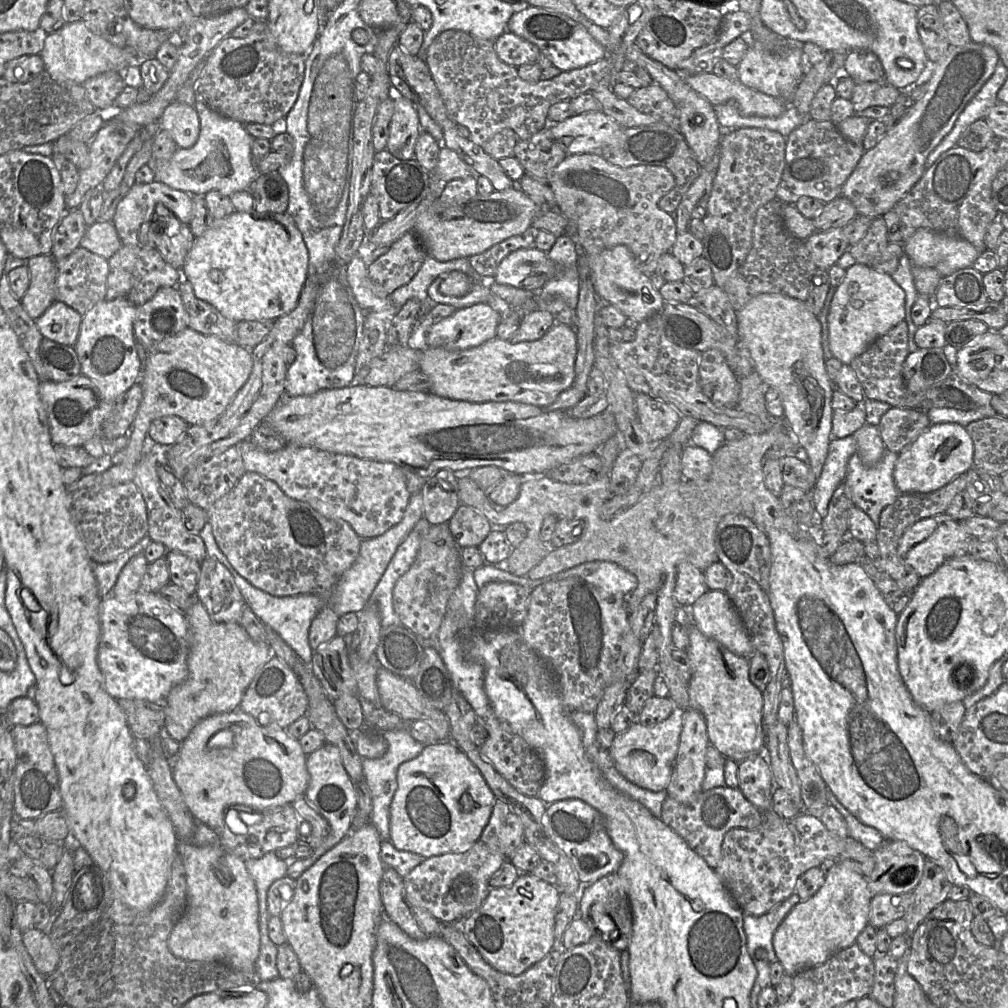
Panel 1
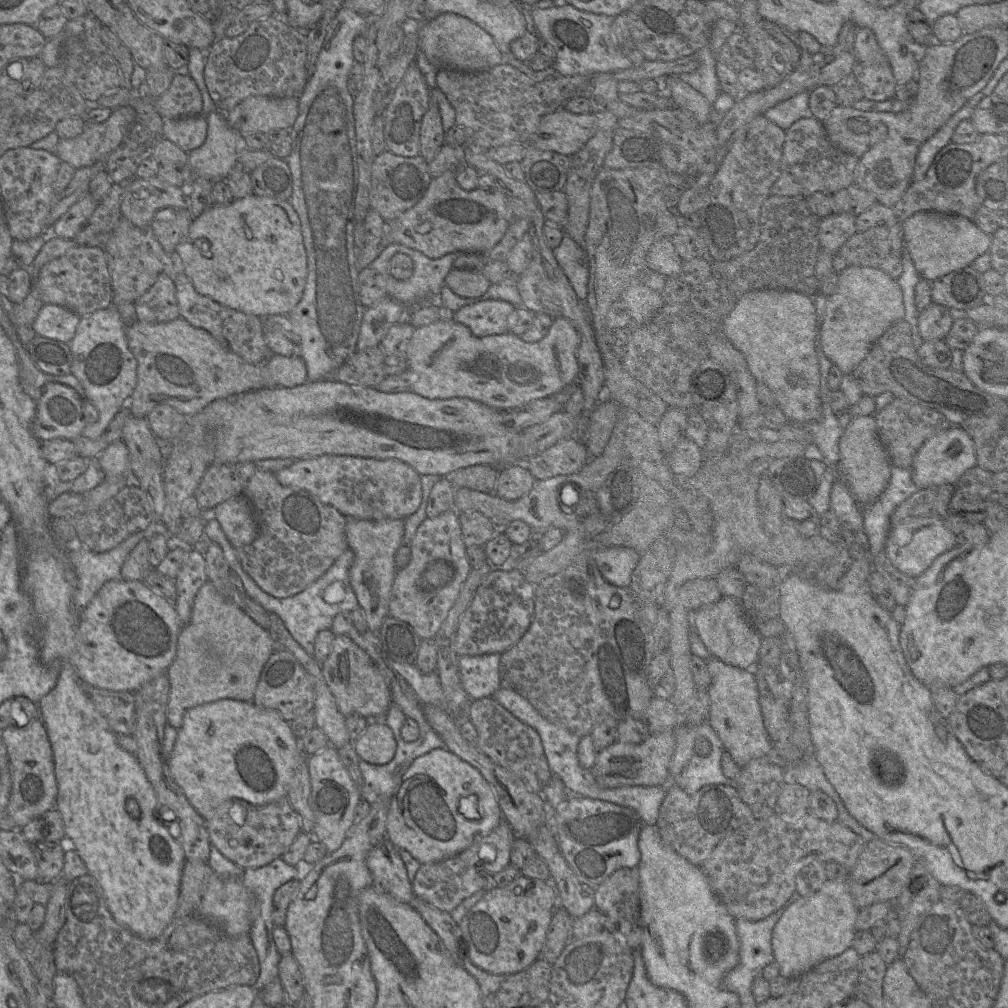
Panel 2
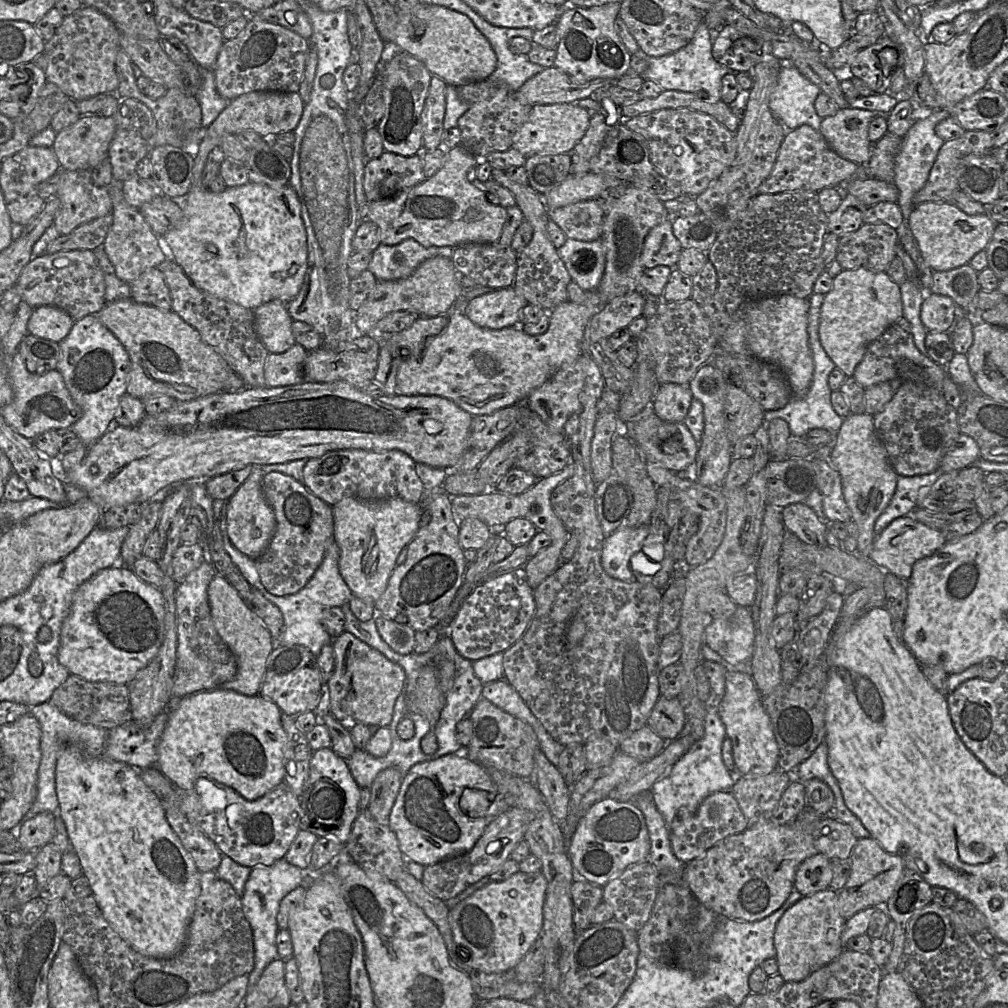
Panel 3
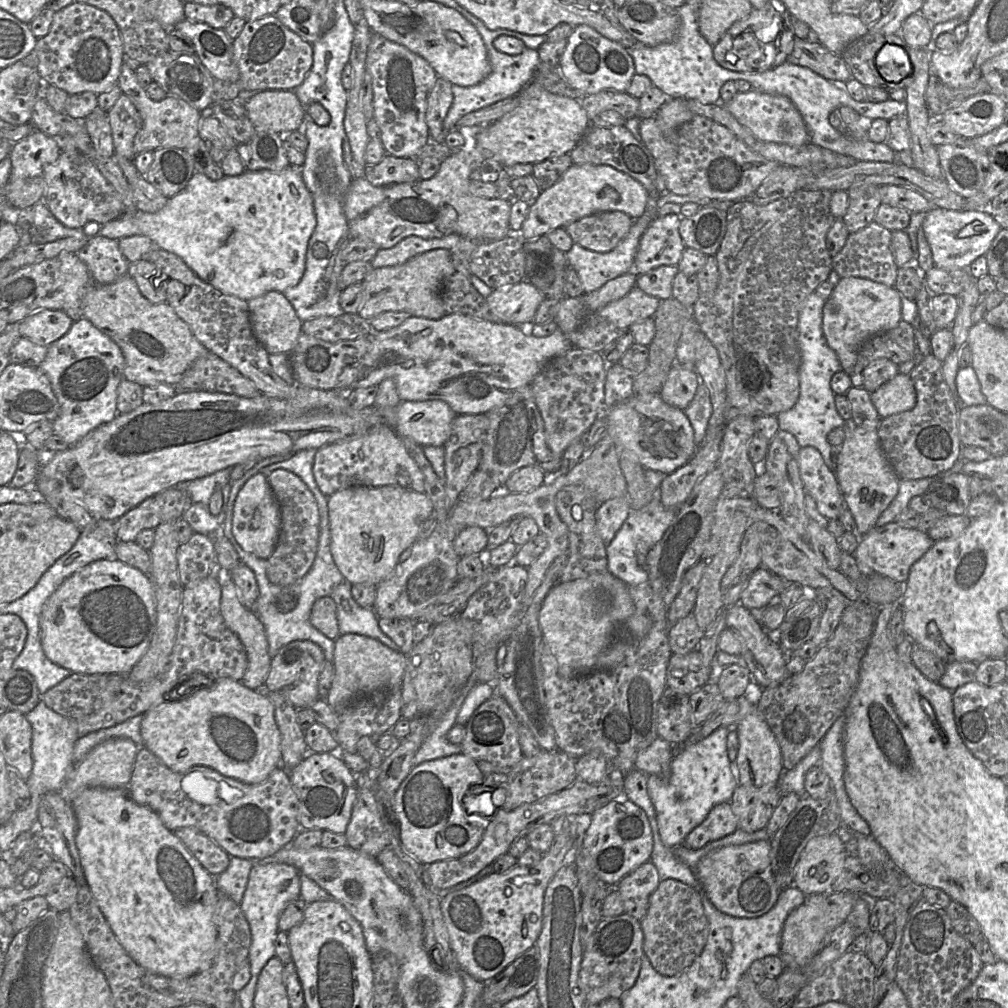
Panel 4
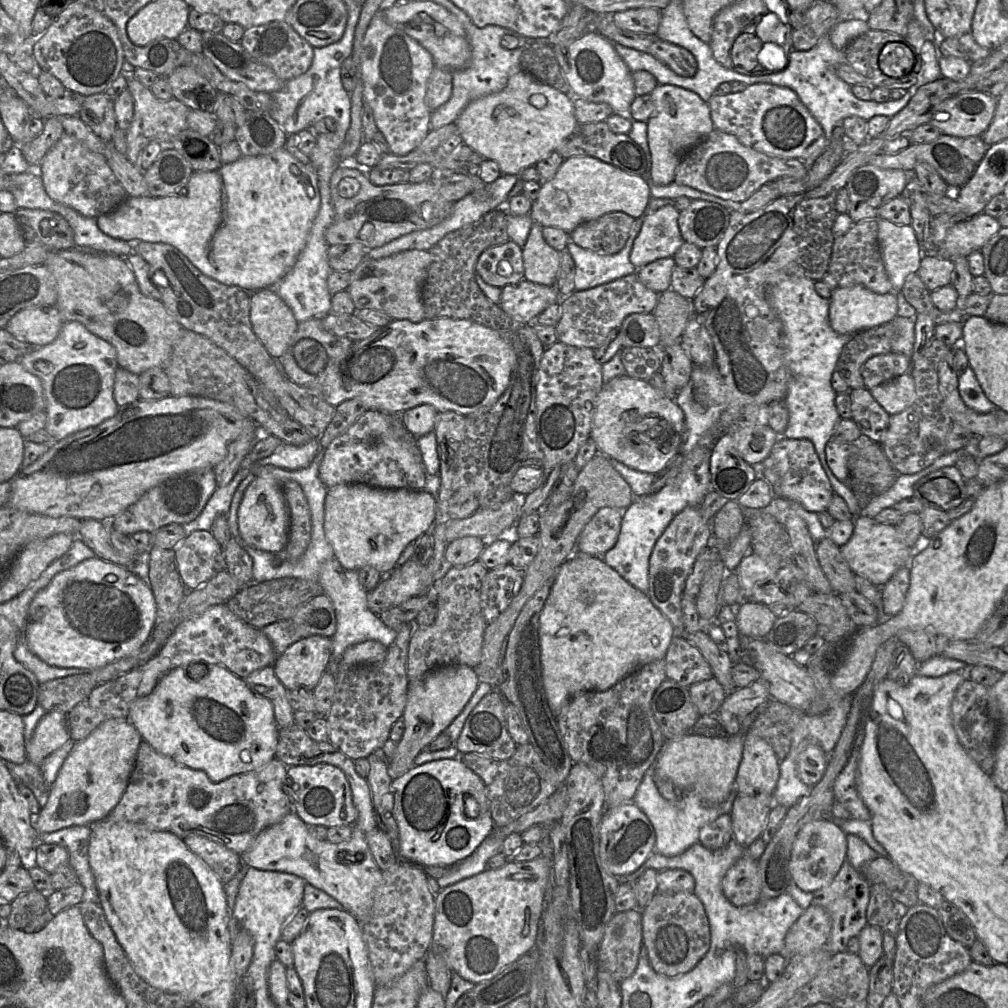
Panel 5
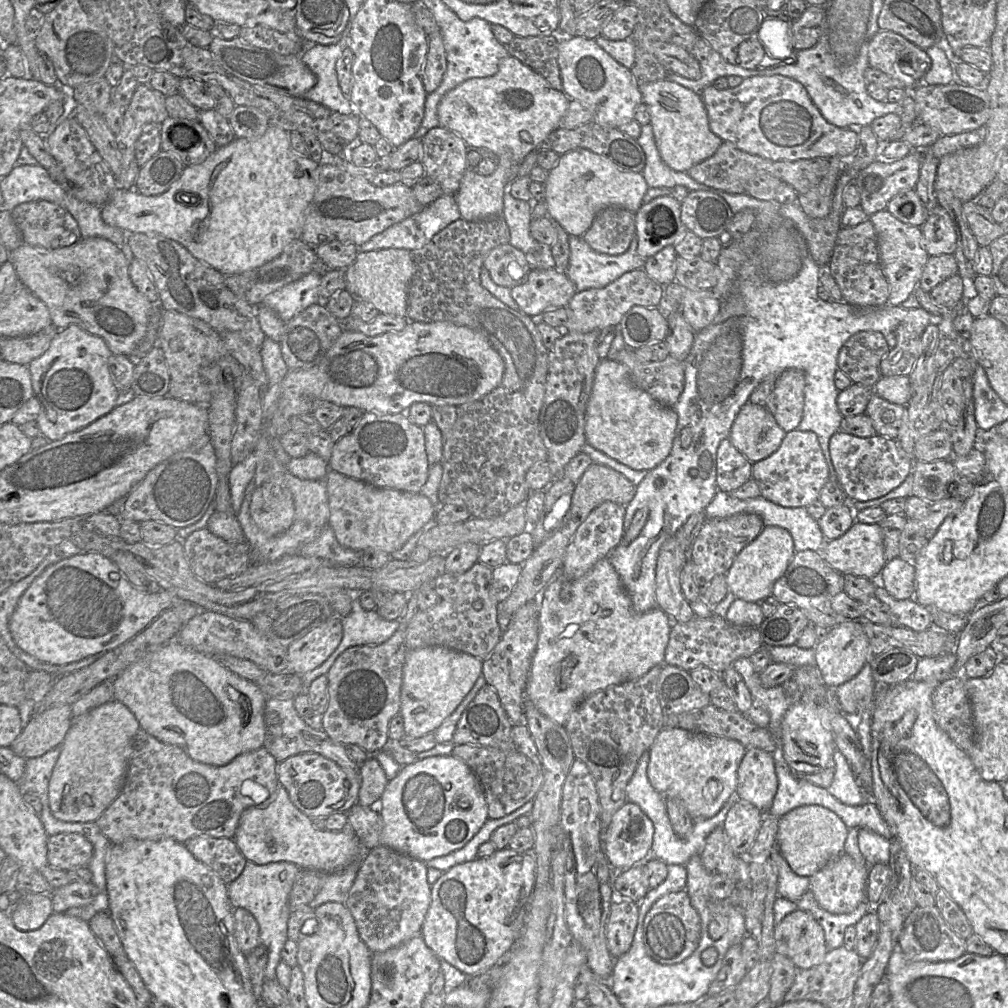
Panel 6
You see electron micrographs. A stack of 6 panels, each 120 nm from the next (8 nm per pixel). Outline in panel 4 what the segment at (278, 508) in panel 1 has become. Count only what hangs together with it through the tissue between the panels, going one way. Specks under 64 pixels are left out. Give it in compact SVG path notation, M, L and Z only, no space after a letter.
M277 469L267 479L280 507L281 529L275 549L267 559L266 573L270 583L286 587L303 578L315 560L319 539L319 509L313 493L294 473Z

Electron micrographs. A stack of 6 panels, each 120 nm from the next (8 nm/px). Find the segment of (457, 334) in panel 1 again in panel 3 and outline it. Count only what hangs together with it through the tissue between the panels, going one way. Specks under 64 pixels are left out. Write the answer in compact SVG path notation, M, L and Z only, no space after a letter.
M511 286L470 300L464 314L479 327L498 330L519 326L521 311L527 304L525 297Z

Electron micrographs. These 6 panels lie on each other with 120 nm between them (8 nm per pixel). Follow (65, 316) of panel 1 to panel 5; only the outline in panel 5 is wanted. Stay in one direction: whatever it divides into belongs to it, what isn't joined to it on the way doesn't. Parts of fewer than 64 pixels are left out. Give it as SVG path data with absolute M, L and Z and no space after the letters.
M34 307L16 313L4 329L31 347L43 347L58 337L63 324L56 307Z

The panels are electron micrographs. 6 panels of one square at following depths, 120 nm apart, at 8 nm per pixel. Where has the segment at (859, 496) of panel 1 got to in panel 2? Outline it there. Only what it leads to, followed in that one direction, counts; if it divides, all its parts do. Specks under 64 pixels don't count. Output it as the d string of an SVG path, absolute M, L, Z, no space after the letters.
M896 465L891 467L891 476L889 485L883 494L871 505L862 507L864 516L863 528L869 539L868 558L871 558L871 565L873 557L884 549L886 539L891 530L890 517L894 510L906 499L920 490L912 480L911 469L901 468Z

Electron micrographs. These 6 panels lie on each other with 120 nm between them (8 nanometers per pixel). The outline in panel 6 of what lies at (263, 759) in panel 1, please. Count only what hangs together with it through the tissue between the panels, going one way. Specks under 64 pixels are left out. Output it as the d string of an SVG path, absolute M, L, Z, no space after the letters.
M176 638L162 646L156 647L150 653L139 658L120 675L115 677L112 680L112 685L114 699L121 702L134 714L137 721L139 722L140 729L143 729L148 734L152 735L163 743L180 747L188 754L191 759L196 762L220 767L230 763L240 754L255 751L264 746L266 734L264 708L267 696L255 683L239 677L235 673L225 668L215 658L185 648L176 641Z

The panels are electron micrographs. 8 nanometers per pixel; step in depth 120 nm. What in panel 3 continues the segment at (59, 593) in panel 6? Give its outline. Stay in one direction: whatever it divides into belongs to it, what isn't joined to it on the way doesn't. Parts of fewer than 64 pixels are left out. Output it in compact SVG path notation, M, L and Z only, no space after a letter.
M119 563L103 569L75 591L70 612L60 634L58 660L71 675L89 682L127 685L158 653L164 639L164 598L160 589L141 581L134 571Z

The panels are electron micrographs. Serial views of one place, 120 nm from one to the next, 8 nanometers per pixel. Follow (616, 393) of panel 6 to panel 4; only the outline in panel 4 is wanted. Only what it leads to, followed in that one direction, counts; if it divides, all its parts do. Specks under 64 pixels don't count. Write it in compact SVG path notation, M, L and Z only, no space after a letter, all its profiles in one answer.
M659 394L632 396L604 411L608 434L620 451L630 452L641 466L663 476L684 466L695 454L694 430L683 410L666 404Z

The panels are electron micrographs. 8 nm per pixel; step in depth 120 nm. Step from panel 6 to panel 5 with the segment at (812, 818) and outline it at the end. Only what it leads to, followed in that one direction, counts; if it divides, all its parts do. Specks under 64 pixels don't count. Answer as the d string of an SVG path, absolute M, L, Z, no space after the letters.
M815 820L799 831L792 848L789 869L792 881L803 891L827 887L835 879L846 859L847 834L833 820Z

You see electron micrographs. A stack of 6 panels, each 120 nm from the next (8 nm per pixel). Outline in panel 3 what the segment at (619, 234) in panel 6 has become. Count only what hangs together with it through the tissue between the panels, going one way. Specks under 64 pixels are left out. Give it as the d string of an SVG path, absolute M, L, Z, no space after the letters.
M590 199L548 209L548 216L568 238L580 241L598 240L604 220L603 200Z

